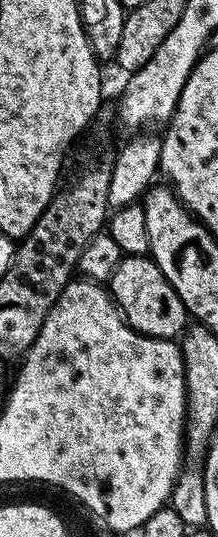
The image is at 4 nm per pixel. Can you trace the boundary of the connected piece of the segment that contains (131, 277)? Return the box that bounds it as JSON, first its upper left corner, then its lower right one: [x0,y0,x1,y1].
[107,255,187,340]

